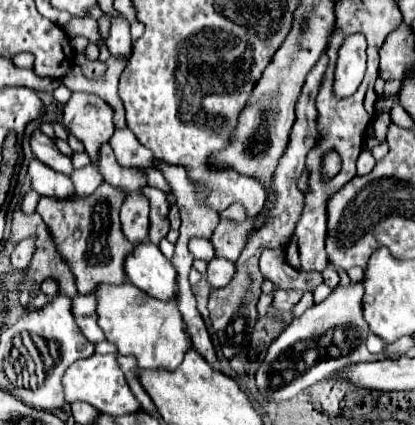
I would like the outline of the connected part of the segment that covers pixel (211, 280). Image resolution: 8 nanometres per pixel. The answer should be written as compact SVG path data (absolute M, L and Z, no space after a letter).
M214 258L208 262L208 284L212 288L224 288L234 274L234 262L224 258Z

